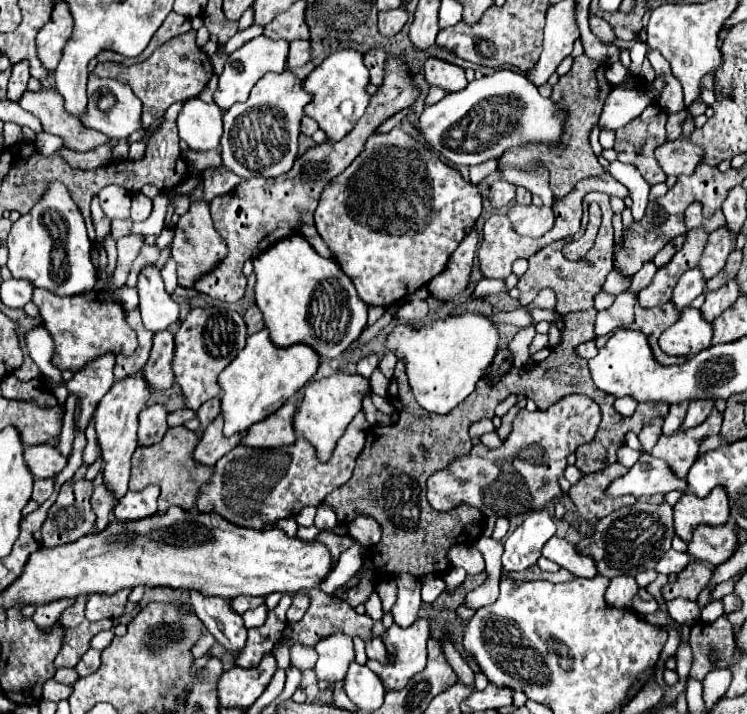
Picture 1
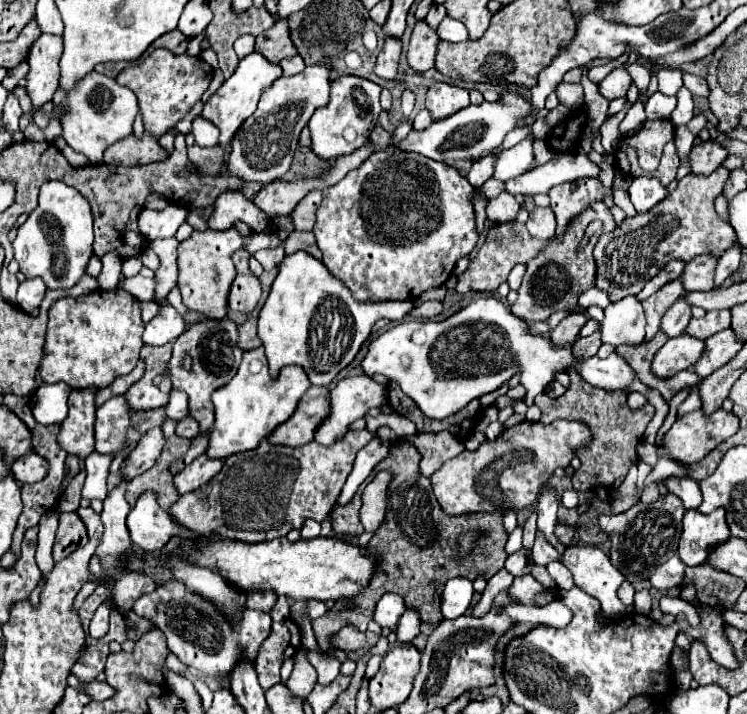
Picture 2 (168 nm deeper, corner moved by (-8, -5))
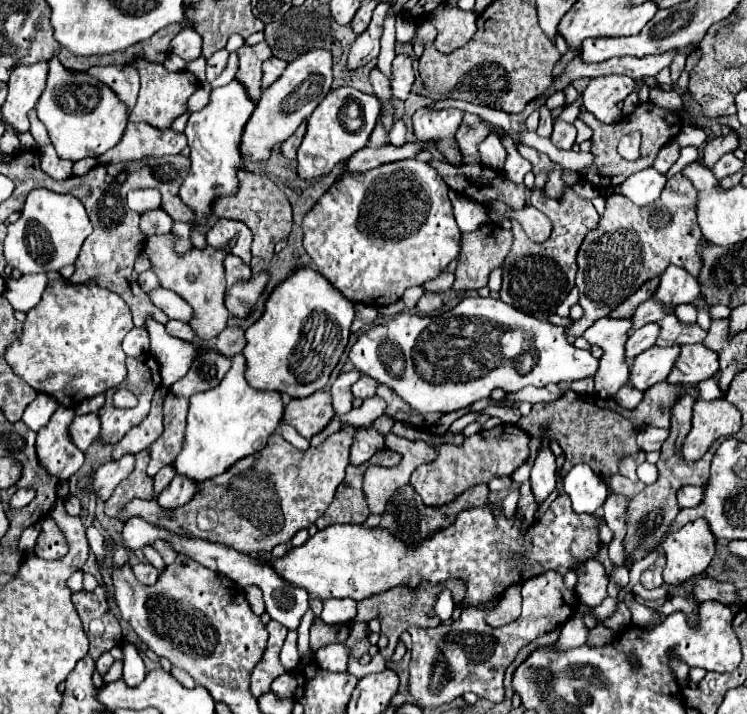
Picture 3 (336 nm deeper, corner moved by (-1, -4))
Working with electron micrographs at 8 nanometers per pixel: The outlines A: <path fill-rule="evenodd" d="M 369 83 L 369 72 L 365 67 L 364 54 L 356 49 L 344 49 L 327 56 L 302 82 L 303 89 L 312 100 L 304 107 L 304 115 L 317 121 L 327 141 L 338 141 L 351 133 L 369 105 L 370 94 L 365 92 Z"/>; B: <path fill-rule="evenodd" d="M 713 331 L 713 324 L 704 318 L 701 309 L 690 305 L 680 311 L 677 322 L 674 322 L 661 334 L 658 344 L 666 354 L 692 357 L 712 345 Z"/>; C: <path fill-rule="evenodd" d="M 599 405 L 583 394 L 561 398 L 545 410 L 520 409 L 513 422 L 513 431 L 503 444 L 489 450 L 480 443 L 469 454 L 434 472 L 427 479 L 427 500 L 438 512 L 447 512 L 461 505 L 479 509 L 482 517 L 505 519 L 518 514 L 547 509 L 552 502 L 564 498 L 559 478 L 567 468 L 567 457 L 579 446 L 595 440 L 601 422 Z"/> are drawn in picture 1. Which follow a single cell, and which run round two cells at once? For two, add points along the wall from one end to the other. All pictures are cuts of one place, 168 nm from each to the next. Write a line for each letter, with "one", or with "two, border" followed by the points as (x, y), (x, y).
A: one
B: one
C: one

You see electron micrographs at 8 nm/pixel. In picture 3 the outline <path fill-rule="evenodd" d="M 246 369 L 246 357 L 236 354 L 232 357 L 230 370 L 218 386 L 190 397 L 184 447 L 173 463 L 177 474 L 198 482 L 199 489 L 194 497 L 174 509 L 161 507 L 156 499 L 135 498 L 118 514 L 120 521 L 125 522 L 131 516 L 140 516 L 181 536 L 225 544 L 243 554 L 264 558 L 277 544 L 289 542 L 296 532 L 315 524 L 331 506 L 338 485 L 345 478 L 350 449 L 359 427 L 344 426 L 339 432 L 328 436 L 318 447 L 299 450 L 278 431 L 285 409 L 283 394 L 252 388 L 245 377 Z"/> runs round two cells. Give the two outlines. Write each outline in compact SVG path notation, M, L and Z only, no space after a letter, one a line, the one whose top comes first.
M236 354L232 357L230 370L218 386L190 397L184 447L173 462L177 474L188 476L201 485L205 480L223 474L229 466L240 461L241 458L249 454L257 454L259 450L264 449L268 437L279 429L285 409L283 394L278 391L261 391L252 388L245 377L246 369L246 357L243 354Z
M354 425L344 426L339 432L328 436L318 447L311 447L306 451L299 450L291 442L286 441L278 430L274 431L271 437L268 437L264 449L259 450L257 454L249 454L241 458L240 461L229 466L223 474L202 482L194 497L186 504L174 509L165 509L156 499L135 498L128 502L117 518L125 522L131 516L140 516L154 525L181 536L225 544L243 554L264 558L275 549L277 544L289 542L296 532L315 524L316 520L331 506L338 485L345 478L350 449L358 429L359 427Z

